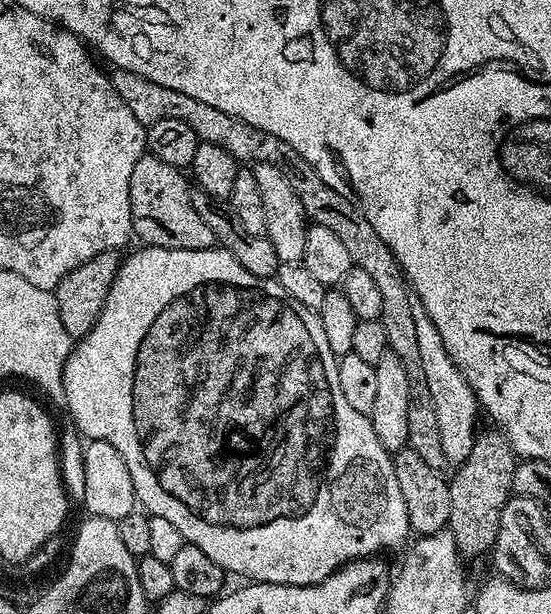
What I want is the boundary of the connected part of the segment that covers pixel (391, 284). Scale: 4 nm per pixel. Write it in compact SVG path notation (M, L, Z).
M114 69L109 74L114 90L128 111L136 115L141 125L149 127L152 123L160 123L160 119L176 119L188 123L192 131L196 131L199 141L216 143L228 151L240 163L257 163L271 165L288 179L292 191L296 191L300 203L304 203L307 218L315 225L328 227L337 235L344 247L348 247L348 255L357 268L368 271L368 276L380 287L380 296L384 302L381 320L384 331L388 335L389 352L398 356L400 363L404 363L404 371L408 371L408 447L428 463L428 467L442 471L448 462L444 455L444 447L440 444L440 427L436 420L436 406L432 404L432 395L428 392L428 383L424 380L424 367L420 363L420 350L416 339L416 319L412 319L412 306L408 303L411 290L402 273L400 263L392 255L388 243L372 228L372 223L364 219L350 197L340 195L340 191L332 191L320 175L310 166L300 154L292 151L284 139L276 139L268 131L260 131L260 127L252 127L252 123L244 123L244 119L236 119L224 115L224 111L216 111L209 103L200 103L200 99L192 99L192 95L183 95L181 91L172 91L172 87L160 87L160 83L152 83L132 71Z

